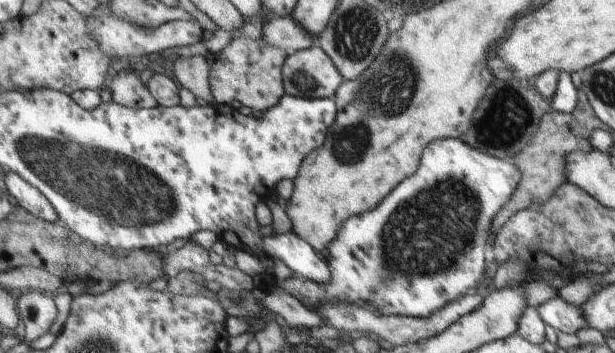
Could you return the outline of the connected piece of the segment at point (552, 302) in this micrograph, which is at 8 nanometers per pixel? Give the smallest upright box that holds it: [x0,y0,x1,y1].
[537,295,588,333]

